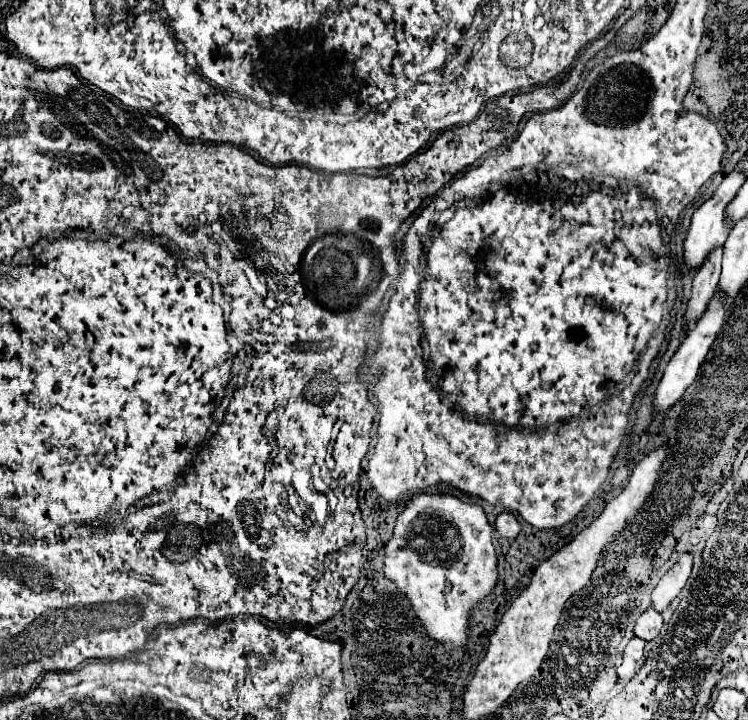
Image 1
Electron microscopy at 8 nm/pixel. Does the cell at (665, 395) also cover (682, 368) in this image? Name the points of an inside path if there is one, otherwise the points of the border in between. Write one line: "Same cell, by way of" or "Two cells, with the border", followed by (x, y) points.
Same cell, by way of (672, 379)

